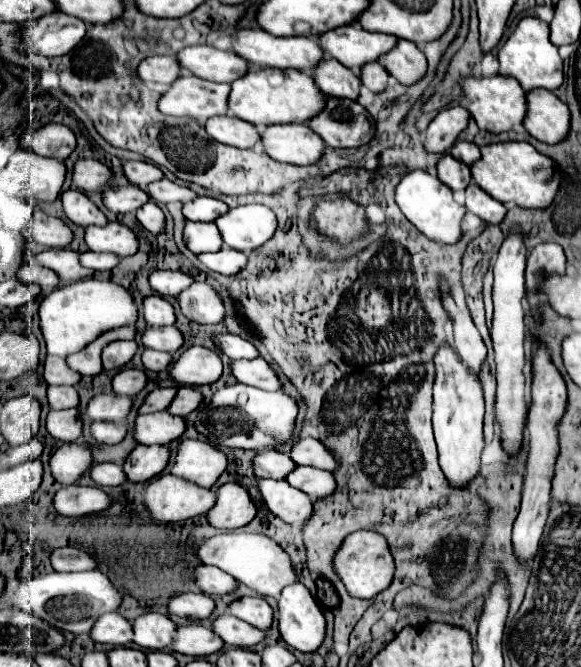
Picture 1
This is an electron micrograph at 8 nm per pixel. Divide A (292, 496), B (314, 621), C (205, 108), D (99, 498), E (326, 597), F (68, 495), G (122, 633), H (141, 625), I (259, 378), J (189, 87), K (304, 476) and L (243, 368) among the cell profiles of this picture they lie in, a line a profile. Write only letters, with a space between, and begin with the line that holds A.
A
B
C J
D F
E
G
H
I L
K

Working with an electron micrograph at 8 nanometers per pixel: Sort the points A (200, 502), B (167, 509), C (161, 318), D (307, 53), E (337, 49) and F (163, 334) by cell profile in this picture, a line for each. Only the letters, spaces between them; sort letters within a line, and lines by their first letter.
A B
C
D
E
F

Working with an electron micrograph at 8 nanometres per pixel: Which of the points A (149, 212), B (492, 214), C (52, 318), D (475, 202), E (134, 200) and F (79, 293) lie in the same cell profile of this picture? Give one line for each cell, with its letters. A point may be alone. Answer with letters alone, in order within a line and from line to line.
A
B D
C F
E

